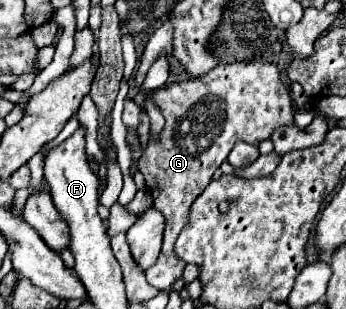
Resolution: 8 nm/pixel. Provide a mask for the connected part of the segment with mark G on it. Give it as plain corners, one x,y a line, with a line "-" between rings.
267,60
217,66
201,78
155,90
153,100
165,116
165,126
159,142
149,138
149,146
139,162
139,172
145,176
155,208
165,216
165,238
157,262
145,274
151,286
169,290
185,268
185,262
175,256
173,244
189,220
193,200
207,188
213,172
227,160
237,140
259,146
271,138
277,128
293,124
293,108
277,66

